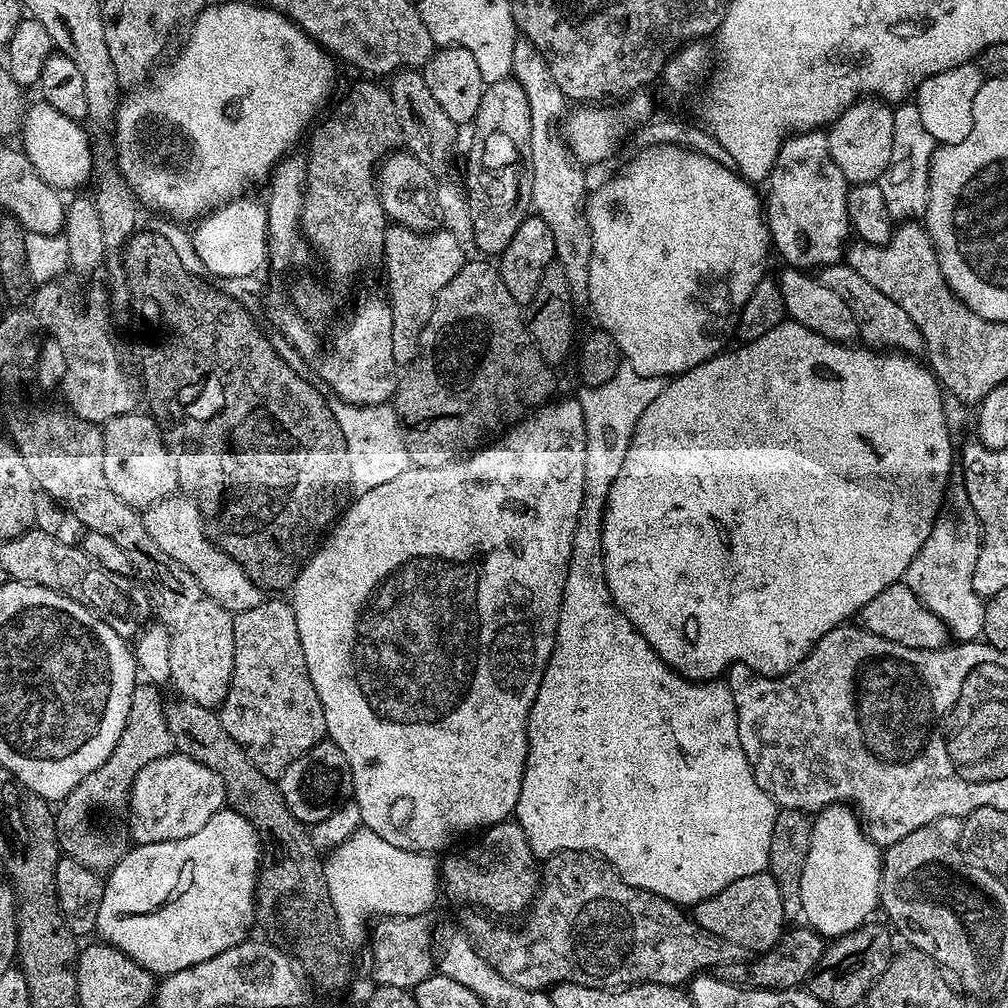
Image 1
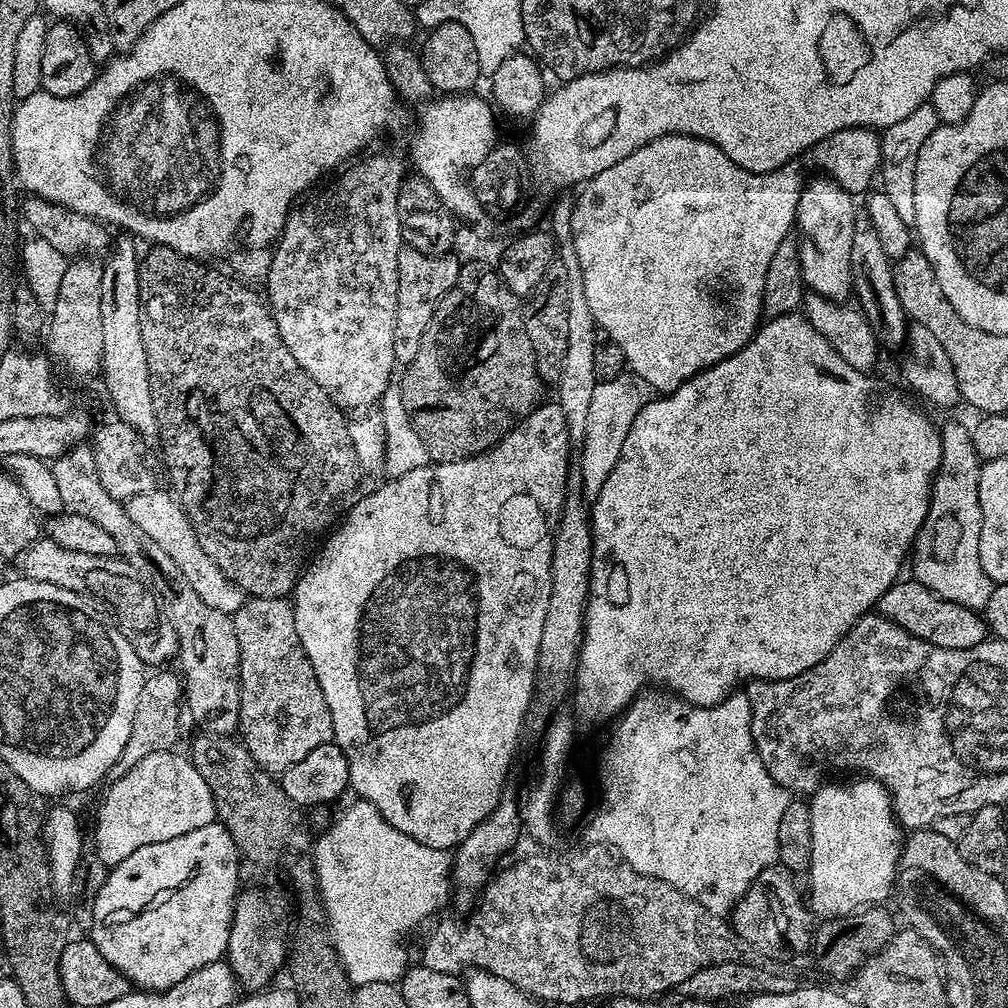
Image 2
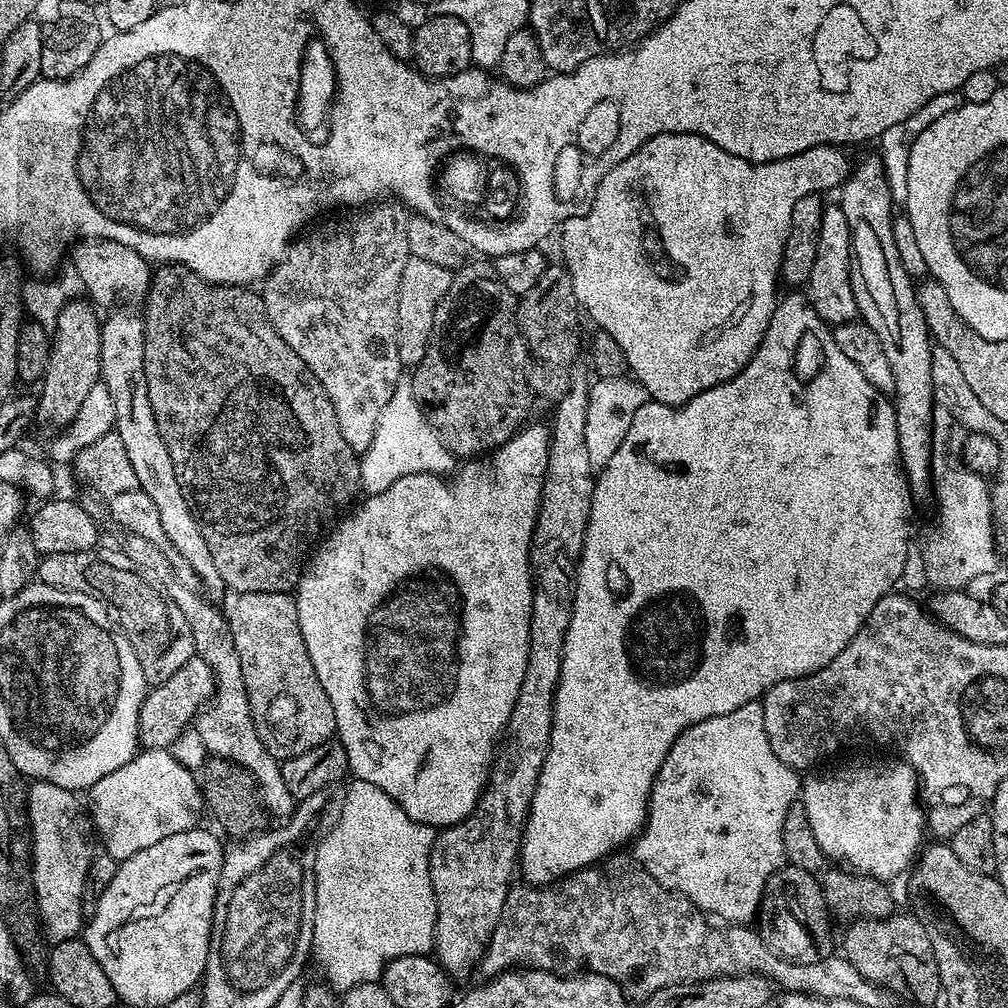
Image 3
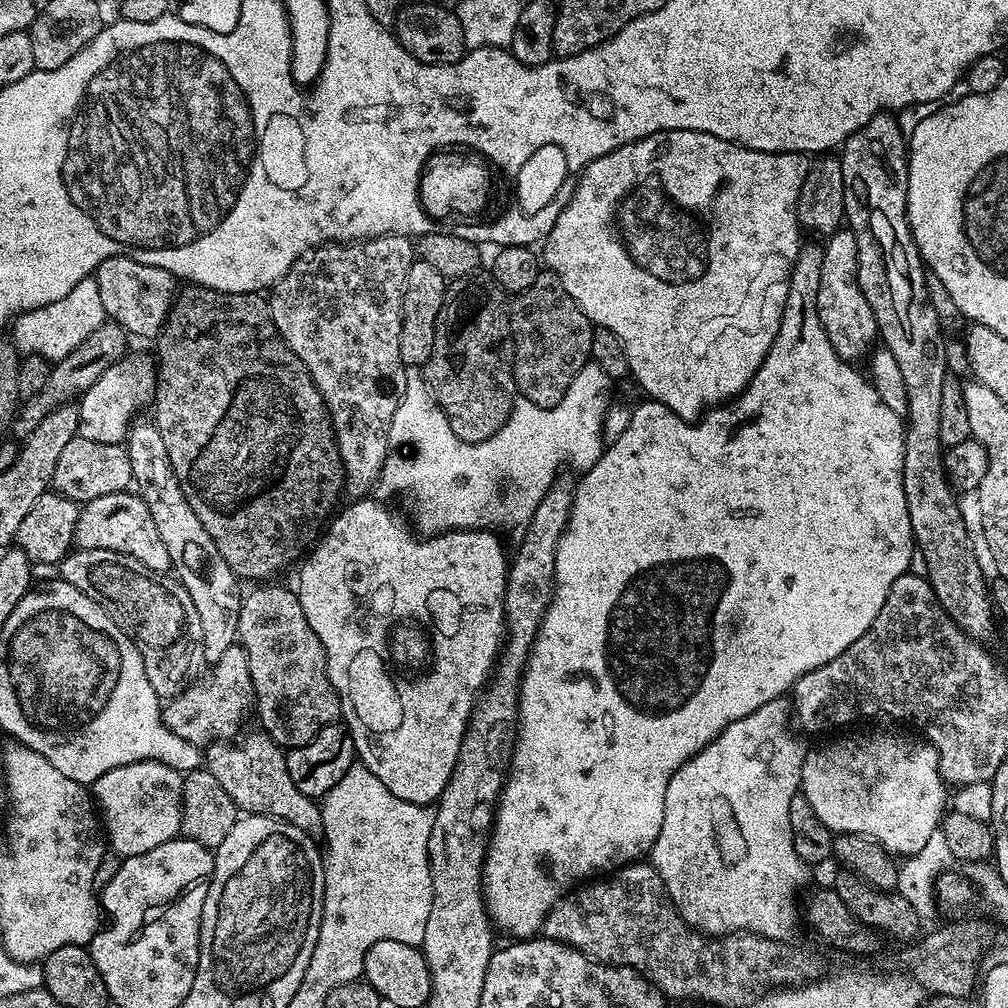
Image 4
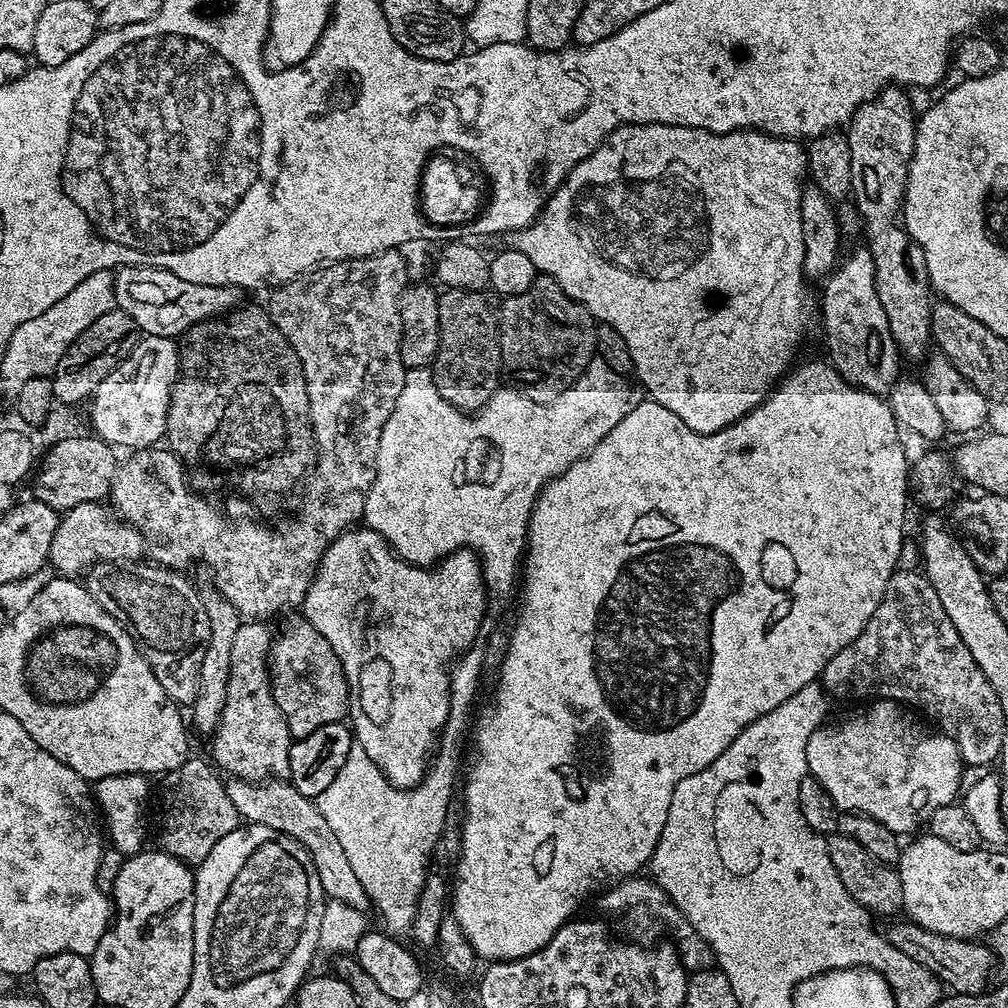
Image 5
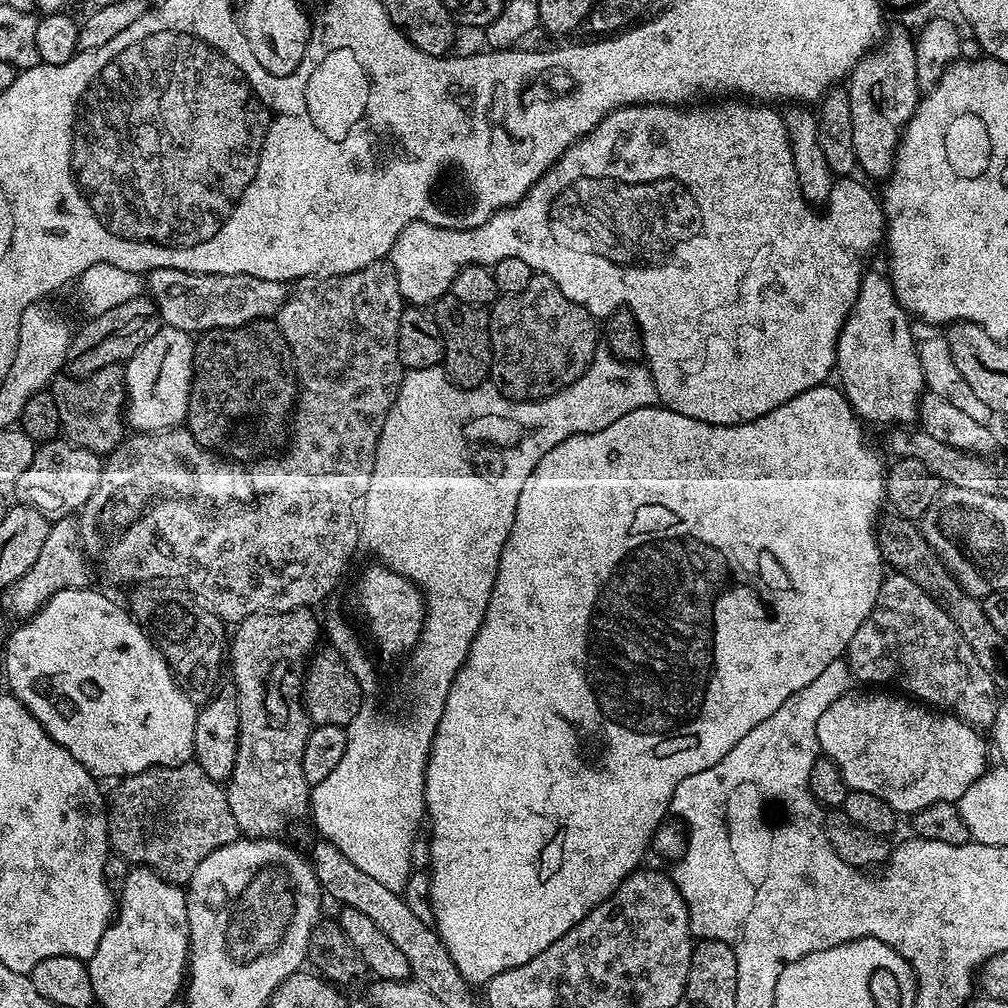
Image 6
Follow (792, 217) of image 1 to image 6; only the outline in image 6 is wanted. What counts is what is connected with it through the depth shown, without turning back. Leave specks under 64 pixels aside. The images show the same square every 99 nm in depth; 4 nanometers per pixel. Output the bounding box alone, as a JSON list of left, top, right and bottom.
[834,270,925,424]

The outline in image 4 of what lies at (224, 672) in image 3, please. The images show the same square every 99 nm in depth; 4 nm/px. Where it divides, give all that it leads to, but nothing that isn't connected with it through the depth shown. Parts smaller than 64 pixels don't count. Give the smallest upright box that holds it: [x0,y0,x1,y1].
[202,730,322,834]

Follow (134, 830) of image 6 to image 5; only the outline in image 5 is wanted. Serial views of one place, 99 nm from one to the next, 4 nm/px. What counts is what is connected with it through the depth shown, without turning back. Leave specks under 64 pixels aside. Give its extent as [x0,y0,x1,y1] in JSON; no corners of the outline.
[160,757,241,866]

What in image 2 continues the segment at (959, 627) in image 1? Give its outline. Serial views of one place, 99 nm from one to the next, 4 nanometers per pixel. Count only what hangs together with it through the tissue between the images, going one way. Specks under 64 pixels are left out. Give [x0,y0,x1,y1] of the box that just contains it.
[914,425,994,610]

